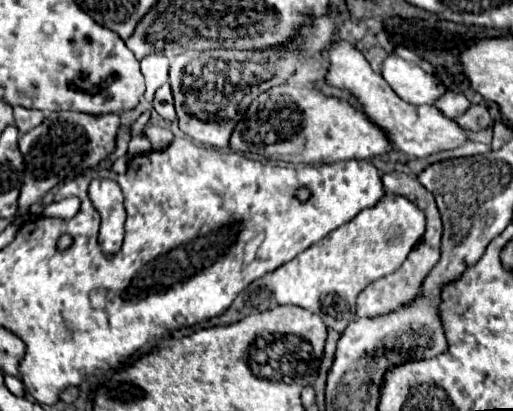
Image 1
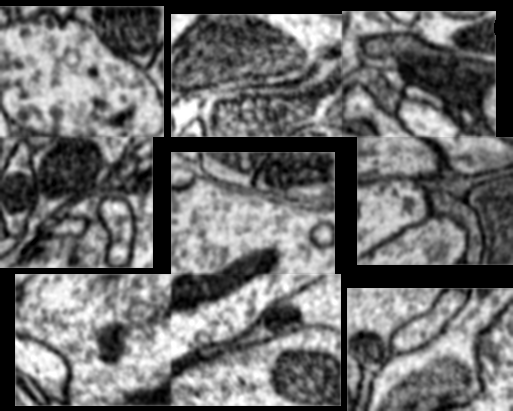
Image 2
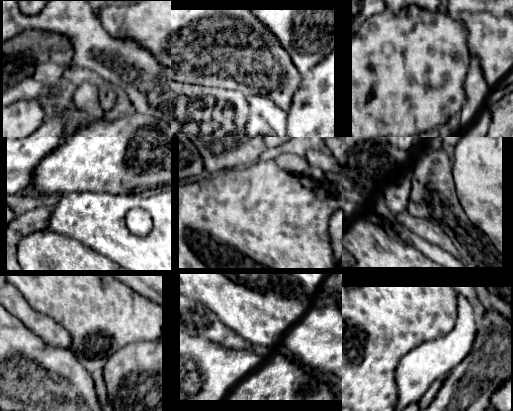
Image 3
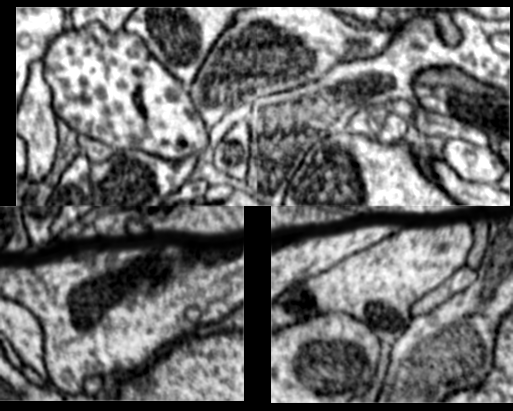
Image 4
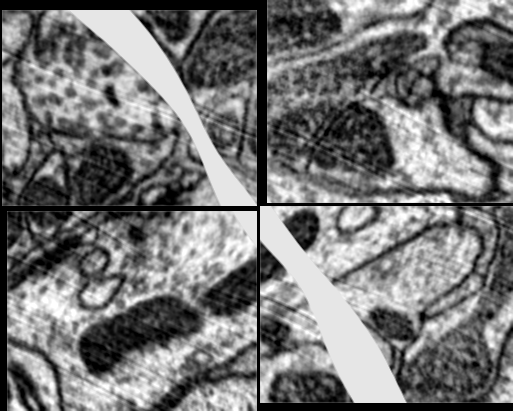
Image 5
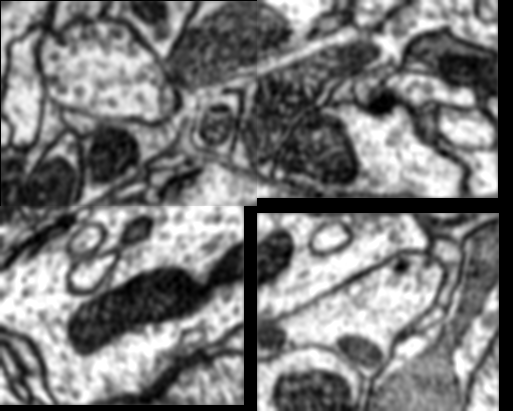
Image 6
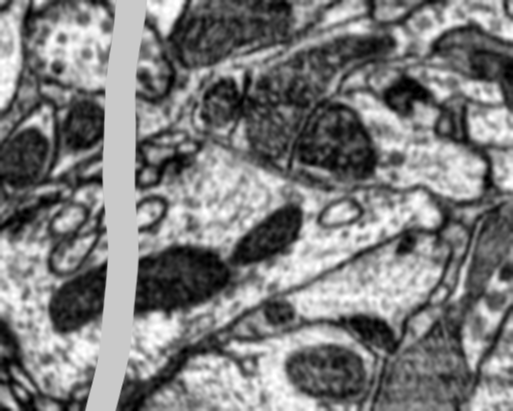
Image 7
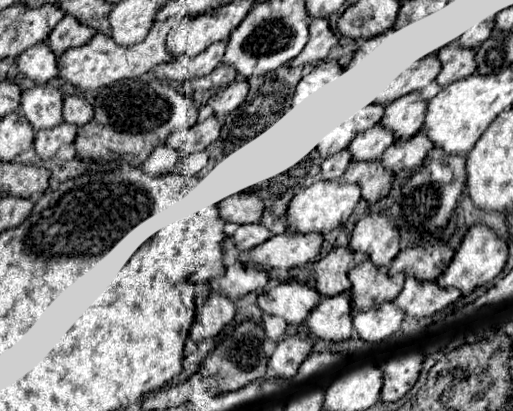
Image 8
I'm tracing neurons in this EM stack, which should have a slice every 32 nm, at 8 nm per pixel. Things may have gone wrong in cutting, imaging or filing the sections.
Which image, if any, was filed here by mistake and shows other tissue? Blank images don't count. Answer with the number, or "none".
8

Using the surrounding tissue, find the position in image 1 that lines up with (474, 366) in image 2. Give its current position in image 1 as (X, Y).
(442, 325)

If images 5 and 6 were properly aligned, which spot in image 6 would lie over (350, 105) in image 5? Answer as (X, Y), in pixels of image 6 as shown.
(309, 112)

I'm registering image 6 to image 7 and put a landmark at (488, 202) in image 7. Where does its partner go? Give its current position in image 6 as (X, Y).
(476, 222)

